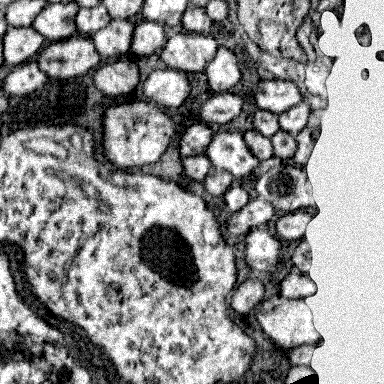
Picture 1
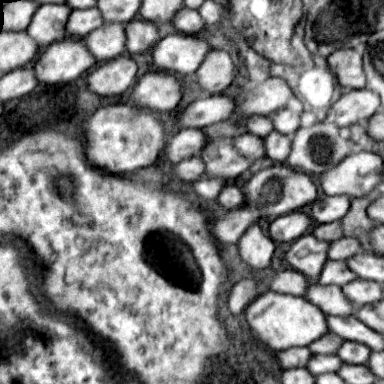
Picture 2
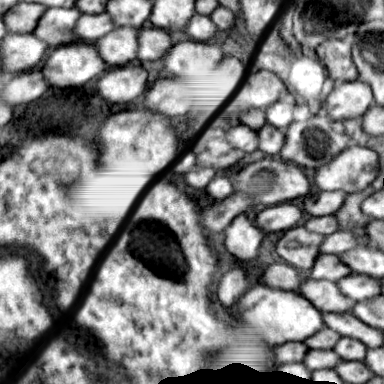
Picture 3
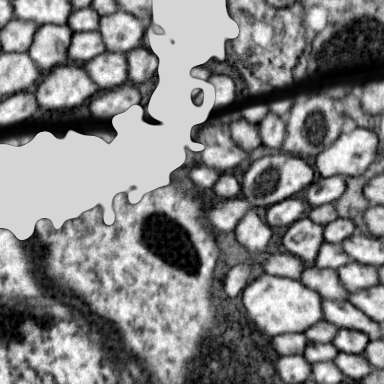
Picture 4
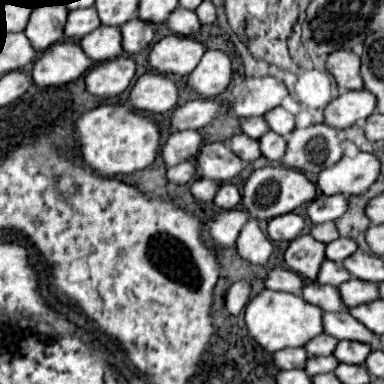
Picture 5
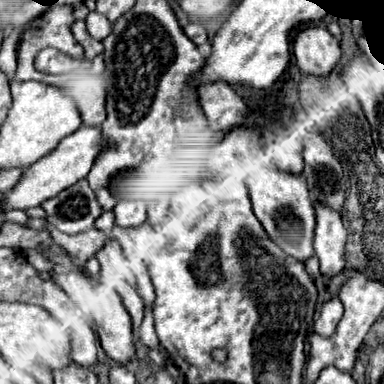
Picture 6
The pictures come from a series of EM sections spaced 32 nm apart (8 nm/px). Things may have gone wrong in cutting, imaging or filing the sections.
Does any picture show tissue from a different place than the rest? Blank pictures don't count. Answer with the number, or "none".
6

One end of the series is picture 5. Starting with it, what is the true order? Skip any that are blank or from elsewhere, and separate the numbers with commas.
5, 4, 2, 3, 1

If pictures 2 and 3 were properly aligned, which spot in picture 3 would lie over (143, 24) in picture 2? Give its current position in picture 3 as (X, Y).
(153, 31)

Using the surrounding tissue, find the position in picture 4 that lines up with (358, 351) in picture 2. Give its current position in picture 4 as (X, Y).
(356, 340)

